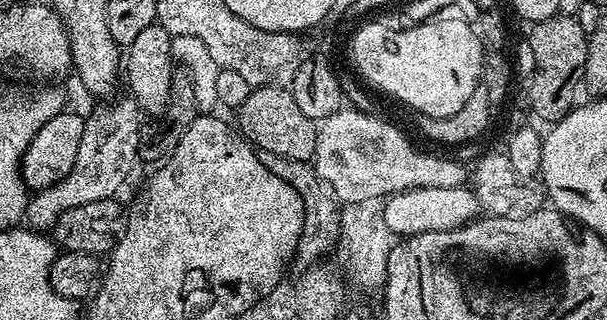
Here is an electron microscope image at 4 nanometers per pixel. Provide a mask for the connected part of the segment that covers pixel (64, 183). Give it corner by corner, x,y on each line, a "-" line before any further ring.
124,95
121,101
115,101
97,104
100,106
84,117
82,143
78,143
78,159
74,159
70,175
66,175
66,179
62,179
57,185
31,194
26,221
33,230
51,231
66,211
82,207
86,203
98,203
98,199
115,198
116,192
127,183
132,168
138,165
142,114
131,96

